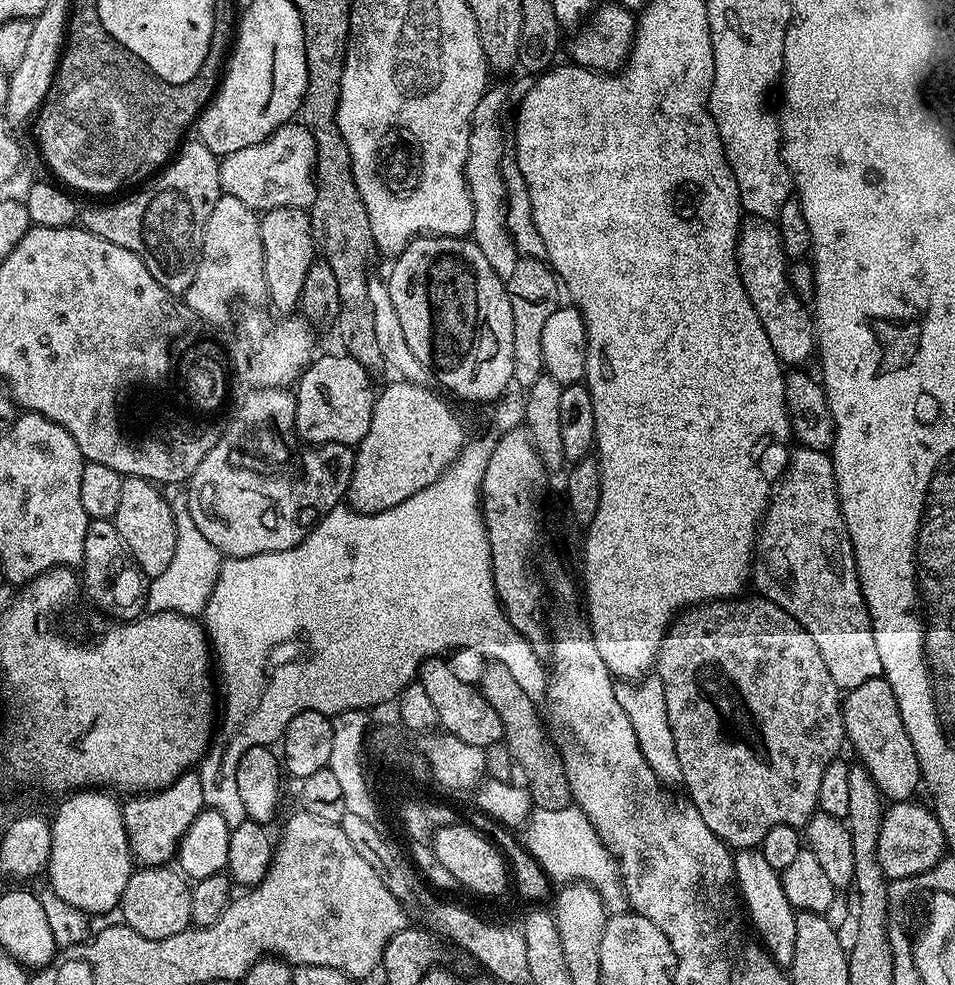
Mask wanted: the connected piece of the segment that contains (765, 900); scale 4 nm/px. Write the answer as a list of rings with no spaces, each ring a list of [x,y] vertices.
[[[759,847],[739,849],[735,853],[732,865],[736,871],[738,895],[754,932],[756,927],[755,935],[759,943],[772,955],[772,960],[776,964],[791,965],[794,958],[794,926],[797,911],[786,898],[786,890],[782,890],[780,873],[774,870],[774,866],[770,866],[770,862],[766,862]]]

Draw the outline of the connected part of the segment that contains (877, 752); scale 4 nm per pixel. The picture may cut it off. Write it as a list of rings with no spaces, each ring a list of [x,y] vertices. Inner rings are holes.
[[[883,676],[862,686],[847,689],[842,700],[844,709],[844,735],[847,743],[852,744],[859,763],[868,771],[870,778],[880,787],[889,801],[912,800],[915,792],[922,788],[918,754],[914,754],[914,742],[902,726],[902,714],[898,710],[898,698],[890,690],[890,682]]]

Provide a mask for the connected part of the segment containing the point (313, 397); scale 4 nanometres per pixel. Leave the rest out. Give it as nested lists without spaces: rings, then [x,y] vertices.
[[[351,354],[344,356],[317,355],[300,374],[294,388],[296,398],[296,435],[308,446],[322,444],[359,445],[370,430],[370,418],[378,395],[372,389],[369,369]]]

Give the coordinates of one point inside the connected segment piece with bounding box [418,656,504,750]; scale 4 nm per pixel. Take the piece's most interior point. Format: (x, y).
(464, 714)

